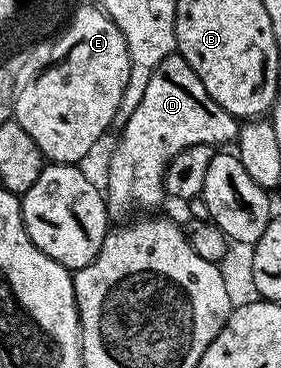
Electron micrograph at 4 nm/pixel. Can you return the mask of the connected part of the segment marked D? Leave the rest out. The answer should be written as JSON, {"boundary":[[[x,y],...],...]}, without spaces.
{"boundary":[[[179,53],[165,56],[157,68],[153,68],[153,76],[149,76],[149,85],[145,87],[145,96],[141,96],[141,104],[133,108],[133,112],[122,123],[123,135],[107,162],[107,186],[105,197],[107,199],[108,215],[127,214],[134,206],[140,206],[140,211],[151,212],[154,206],[165,202],[163,178],[167,175],[167,166],[185,148],[193,148],[197,144],[205,144],[212,148],[219,148],[222,142],[234,143],[239,137],[240,123],[209,92],[205,92],[205,84],[197,80],[197,72],[189,68],[189,64]]]}

